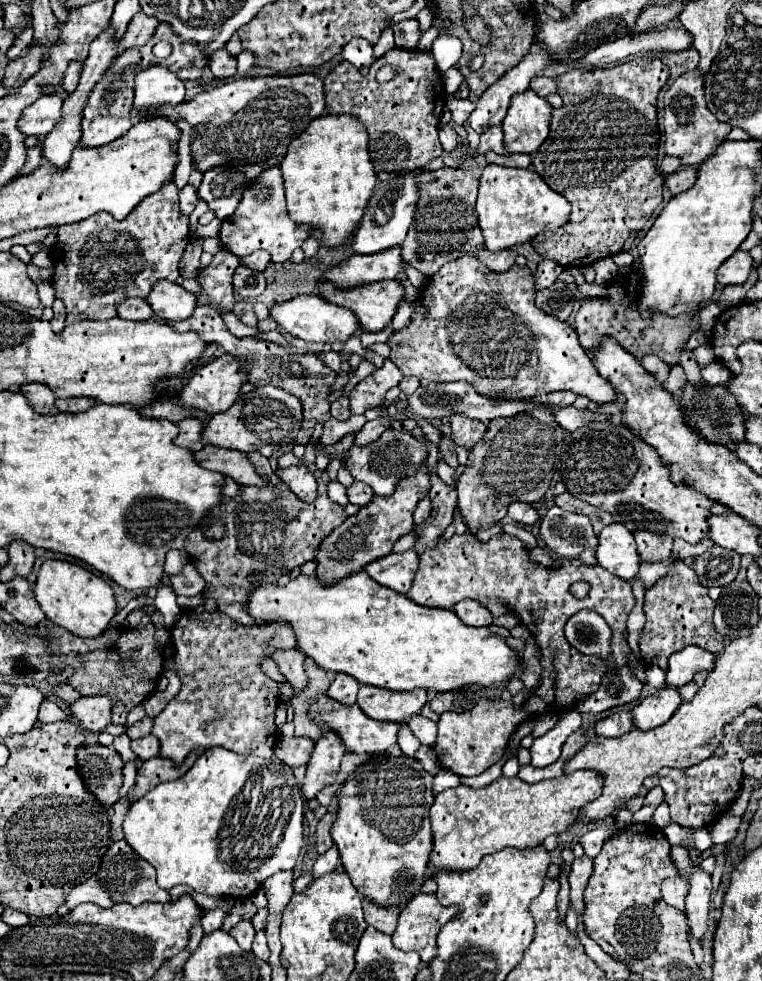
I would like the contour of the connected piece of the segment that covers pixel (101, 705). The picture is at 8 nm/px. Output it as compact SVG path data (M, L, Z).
M87 695L71 705L71 719L85 731L99 733L111 723L113 701L107 695Z

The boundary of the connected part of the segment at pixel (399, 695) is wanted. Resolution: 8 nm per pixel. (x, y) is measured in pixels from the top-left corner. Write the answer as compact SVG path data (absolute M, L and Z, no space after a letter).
M361 685L357 693L357 705L361 711L377 721L407 721L417 715L427 703L427 691L387 691L381 687Z

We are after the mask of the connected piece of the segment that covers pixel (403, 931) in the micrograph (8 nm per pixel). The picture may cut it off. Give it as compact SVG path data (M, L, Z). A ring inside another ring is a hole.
M419 893L399 915L393 943L401 951L417 951L423 963L431 963L437 951L437 933L457 913L457 907L443 907L435 895Z

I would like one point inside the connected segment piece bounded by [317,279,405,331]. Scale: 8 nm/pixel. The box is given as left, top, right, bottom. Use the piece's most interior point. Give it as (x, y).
(375, 304)

